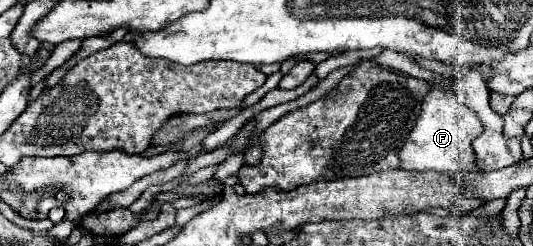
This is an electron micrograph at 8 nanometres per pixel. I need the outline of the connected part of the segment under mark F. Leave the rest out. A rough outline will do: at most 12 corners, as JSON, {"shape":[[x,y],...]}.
{"shape":[[433,88],[399,152],[401,168],[475,172],[481,120]]}

